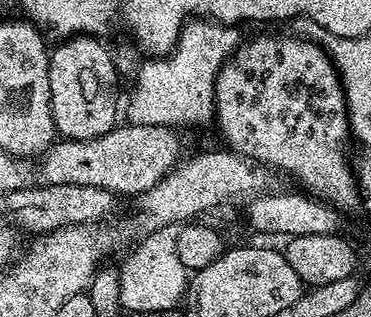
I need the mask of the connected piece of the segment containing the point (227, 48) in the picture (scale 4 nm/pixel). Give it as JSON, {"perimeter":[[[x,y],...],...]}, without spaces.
{"perimeter":[[[189,20],[181,29],[181,35],[177,37],[172,51],[160,60],[142,61],[141,67],[135,77],[137,87],[129,98],[128,121],[134,126],[201,126],[205,121],[212,119],[215,114],[215,80],[221,66],[243,41],[238,27],[233,24],[222,24],[212,20]]]}

